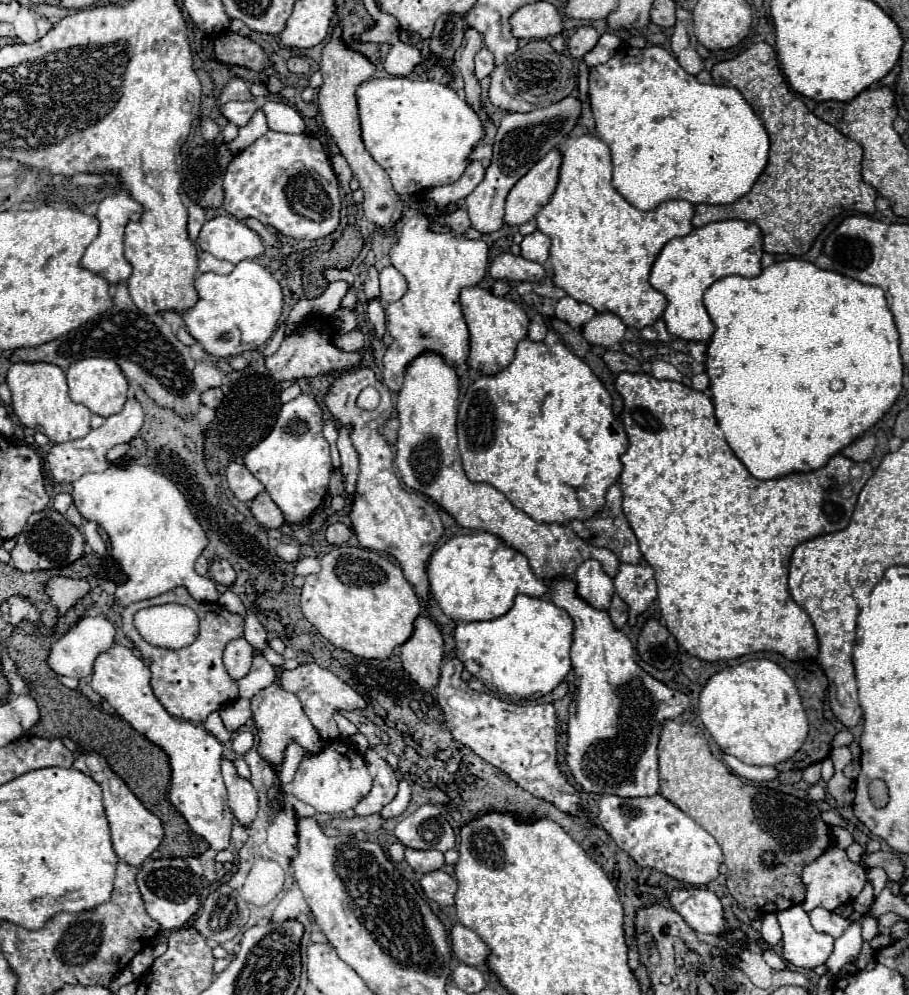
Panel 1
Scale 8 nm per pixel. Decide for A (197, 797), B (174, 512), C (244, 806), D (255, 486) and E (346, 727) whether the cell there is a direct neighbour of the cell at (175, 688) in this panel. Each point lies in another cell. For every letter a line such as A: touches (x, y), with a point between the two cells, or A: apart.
A: touches (160, 701)
B: touches (170, 590)
C: apart
D: apart
E: apart

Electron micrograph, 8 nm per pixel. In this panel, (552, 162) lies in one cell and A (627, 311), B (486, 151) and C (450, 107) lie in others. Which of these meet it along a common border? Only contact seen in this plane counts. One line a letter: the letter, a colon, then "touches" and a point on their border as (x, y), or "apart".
A: touches (556, 185)
B: apart
C: apart

